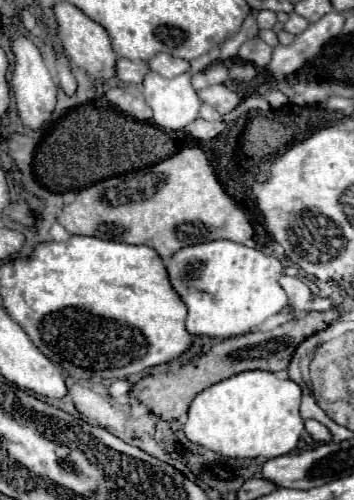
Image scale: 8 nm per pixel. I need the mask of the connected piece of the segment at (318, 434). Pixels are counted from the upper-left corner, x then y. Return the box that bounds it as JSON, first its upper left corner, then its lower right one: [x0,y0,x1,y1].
[305,420,331,442]

